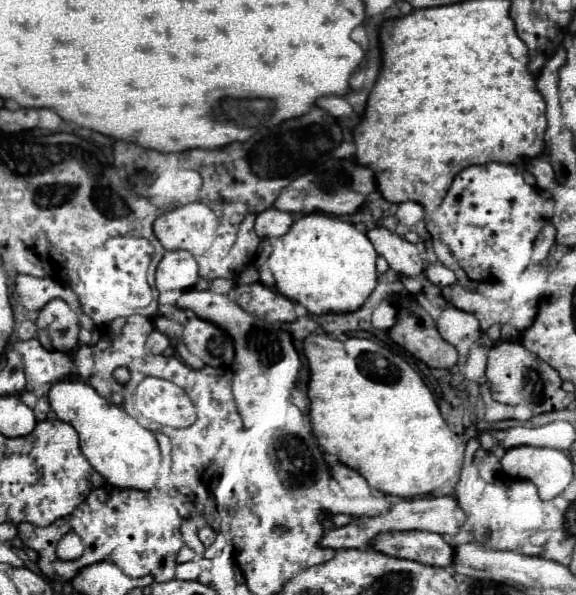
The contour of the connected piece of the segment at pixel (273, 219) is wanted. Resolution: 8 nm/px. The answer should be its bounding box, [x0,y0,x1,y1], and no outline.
[256,208,294,238]

